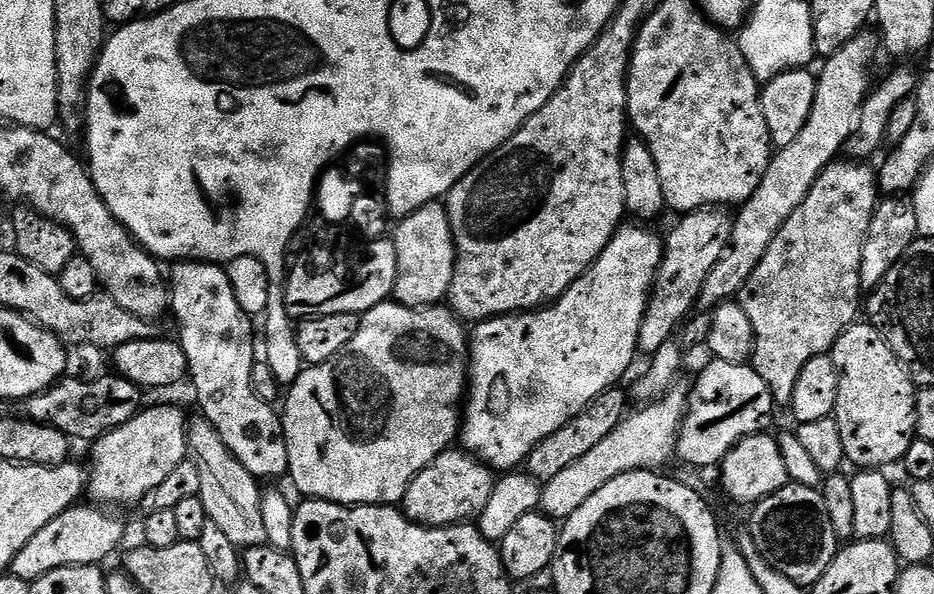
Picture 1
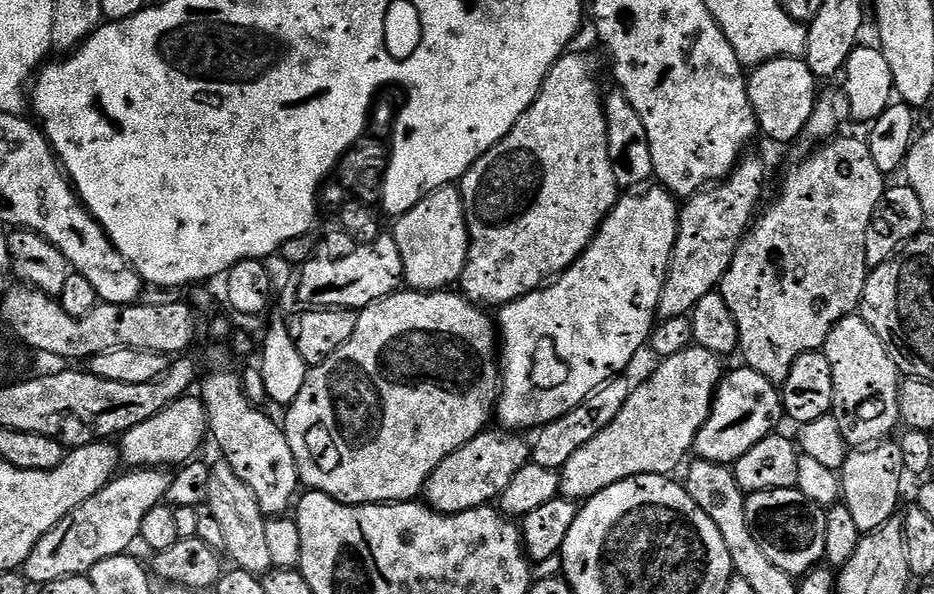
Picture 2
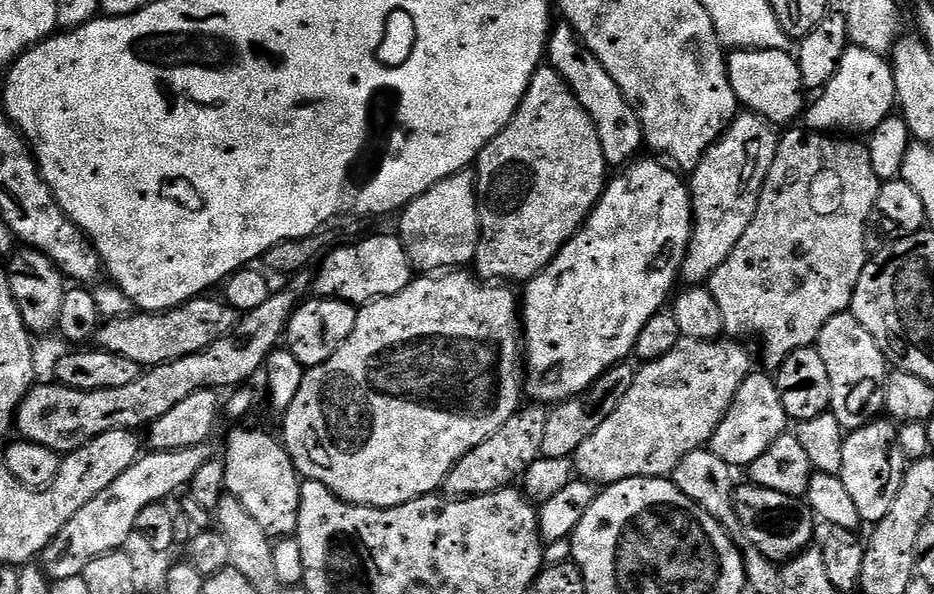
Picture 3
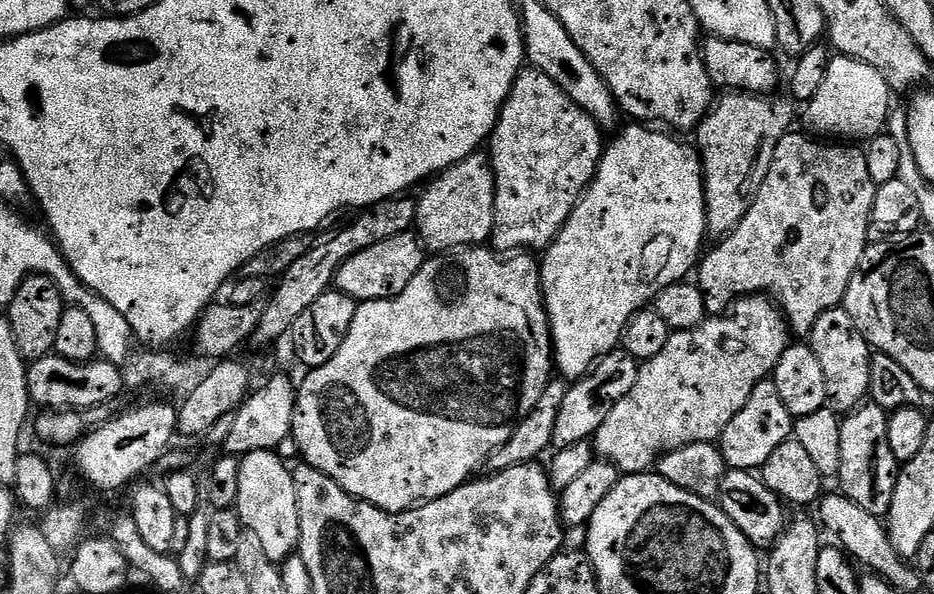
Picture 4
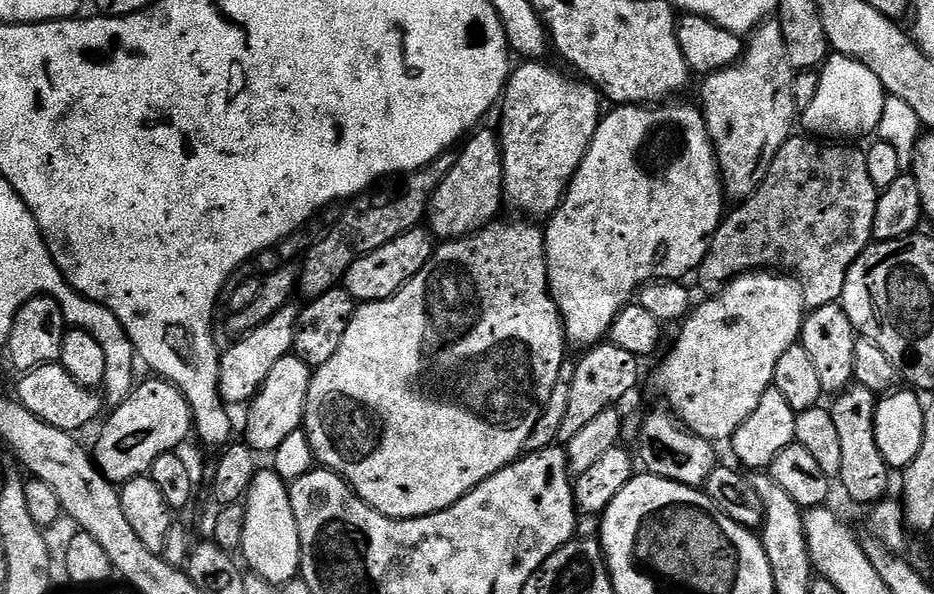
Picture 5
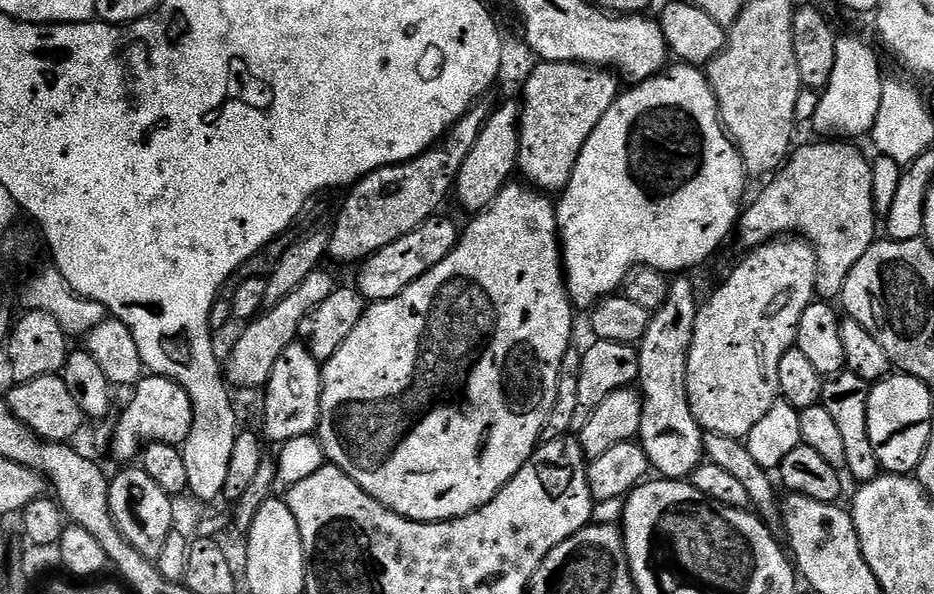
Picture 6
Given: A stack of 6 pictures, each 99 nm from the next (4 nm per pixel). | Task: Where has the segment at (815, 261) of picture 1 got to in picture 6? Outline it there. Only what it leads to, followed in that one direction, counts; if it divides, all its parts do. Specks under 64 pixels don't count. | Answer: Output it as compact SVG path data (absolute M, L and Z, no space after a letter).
M829 139L816 143L820 144L804 144L801 148L799 145L787 163L767 181L769 184L761 190L760 197L741 211L738 236L740 232L740 244L744 250L761 248L768 241L785 234L795 234L807 240L816 252L816 296L832 302L846 286L846 278L850 270L854 270L858 258L862 258L862 254L866 254L866 250L876 243L878 214L872 202L872 166L869 157L864 157L852 142Z

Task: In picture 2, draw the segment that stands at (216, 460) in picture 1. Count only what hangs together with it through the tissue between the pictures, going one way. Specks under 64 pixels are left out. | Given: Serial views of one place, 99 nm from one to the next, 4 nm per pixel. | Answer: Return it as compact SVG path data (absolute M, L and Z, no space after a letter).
M213 463L210 471L212 477L208 487L206 507L222 525L223 551L228 551L229 558L233 560L231 563L235 567L257 574L267 573L272 568L272 563L270 549L266 542L266 517L264 511L258 506L258 498L254 498L250 486L246 486L246 482L242 482L242 478L234 474L229 464Z

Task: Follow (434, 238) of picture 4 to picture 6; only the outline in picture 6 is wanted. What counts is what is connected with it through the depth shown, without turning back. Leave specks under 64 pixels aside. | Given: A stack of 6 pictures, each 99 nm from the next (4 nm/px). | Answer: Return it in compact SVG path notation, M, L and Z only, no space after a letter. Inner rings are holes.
M504 104L493 107L488 121L482 126L482 134L478 134L478 142L474 142L474 150L462 162L462 170L458 170L455 199L460 199L462 207L468 214L479 214L513 179L517 171L518 150L520 149L520 110L521 105ZM513 172L513 176L512 176Z

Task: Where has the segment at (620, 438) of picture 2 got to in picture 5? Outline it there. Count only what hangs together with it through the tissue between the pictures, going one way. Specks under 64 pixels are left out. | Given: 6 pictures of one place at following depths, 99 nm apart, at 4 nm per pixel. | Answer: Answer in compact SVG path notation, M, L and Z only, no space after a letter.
M776 270L744 272L728 281L718 294L705 300L708 300L705 304L697 303L679 325L676 345L656 372L656 388L668 399L671 415L689 432L704 440L728 442L738 426L754 414L758 402L762 402L762 394L773 387L778 358L798 343L806 309L800 283L791 275Z

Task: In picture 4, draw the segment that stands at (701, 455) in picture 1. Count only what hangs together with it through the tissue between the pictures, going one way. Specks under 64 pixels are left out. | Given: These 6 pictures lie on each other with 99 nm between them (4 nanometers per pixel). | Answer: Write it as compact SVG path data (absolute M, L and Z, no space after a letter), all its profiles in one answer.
M770 378L758 382L758 386L754 386L754 394L750 394L746 406L742 406L742 410L738 410L738 414L734 414L734 422L730 422L730 426L726 426L726 430L718 441L720 452L724 455L725 465L729 469L763 469L770 454L774 454L774 450L778 450L778 446L782 446L792 436L793 423L794 417L782 403L782 397L778 394L778 386L774 386L774 382Z

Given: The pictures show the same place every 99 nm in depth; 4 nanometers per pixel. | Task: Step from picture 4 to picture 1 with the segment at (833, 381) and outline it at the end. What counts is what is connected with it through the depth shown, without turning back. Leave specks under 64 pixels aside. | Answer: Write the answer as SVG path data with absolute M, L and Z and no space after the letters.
M853 322L837 338L830 353L838 370L838 402L834 413L842 433L844 459L860 470L899 465L916 436L917 385L873 324Z

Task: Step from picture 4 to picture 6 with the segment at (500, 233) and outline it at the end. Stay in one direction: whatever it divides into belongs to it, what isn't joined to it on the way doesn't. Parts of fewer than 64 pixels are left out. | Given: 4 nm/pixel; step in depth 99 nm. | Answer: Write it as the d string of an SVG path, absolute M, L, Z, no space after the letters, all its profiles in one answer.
M540 62L537 65L524 84L524 100L520 110L520 149L516 162L519 175L524 175L523 179L533 189L545 194L559 194L570 182L570 174L574 174L574 166L578 162L578 154L582 154L582 146L586 146L586 138L594 134L594 126L598 126L602 114L610 110L622 88L616 85L617 77L607 68L570 62Z

